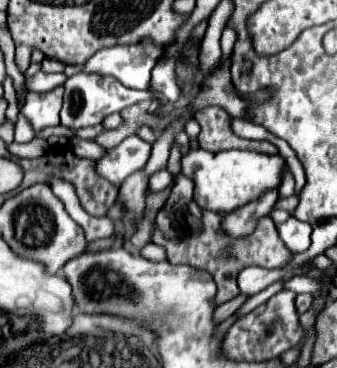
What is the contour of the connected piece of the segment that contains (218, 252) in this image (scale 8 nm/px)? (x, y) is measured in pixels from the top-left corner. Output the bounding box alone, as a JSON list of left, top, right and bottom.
[153,211,293,305]

